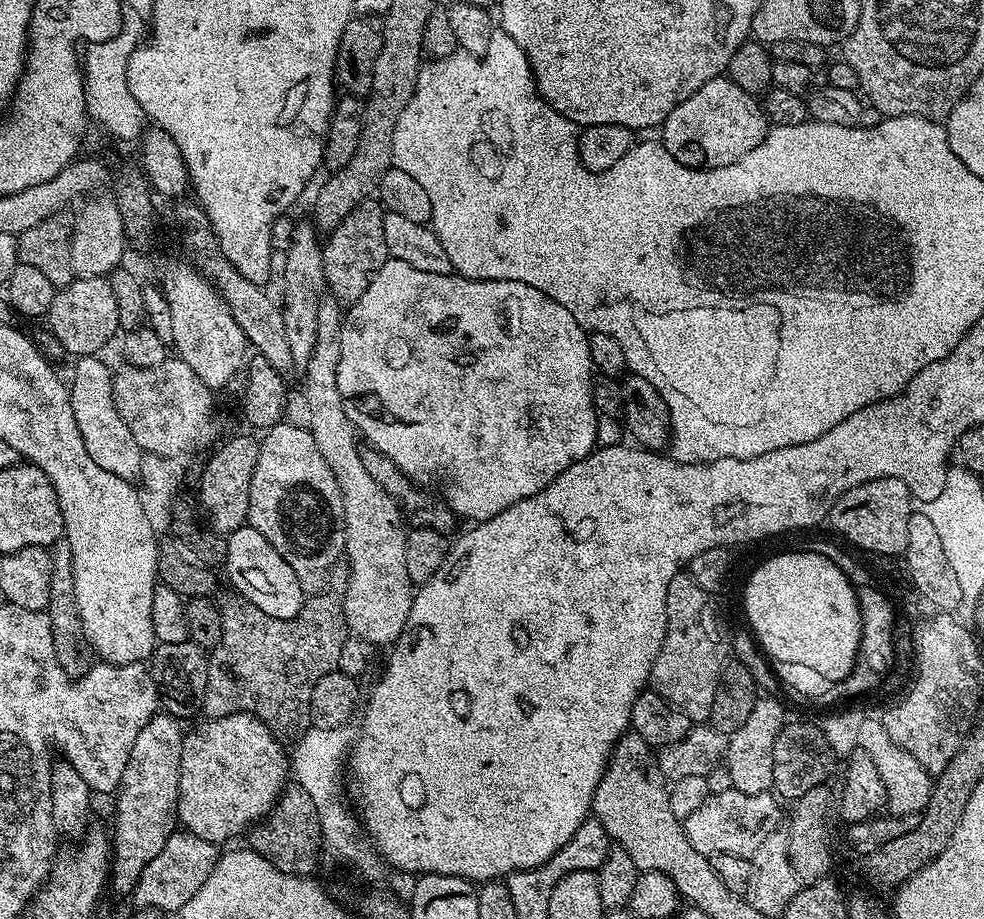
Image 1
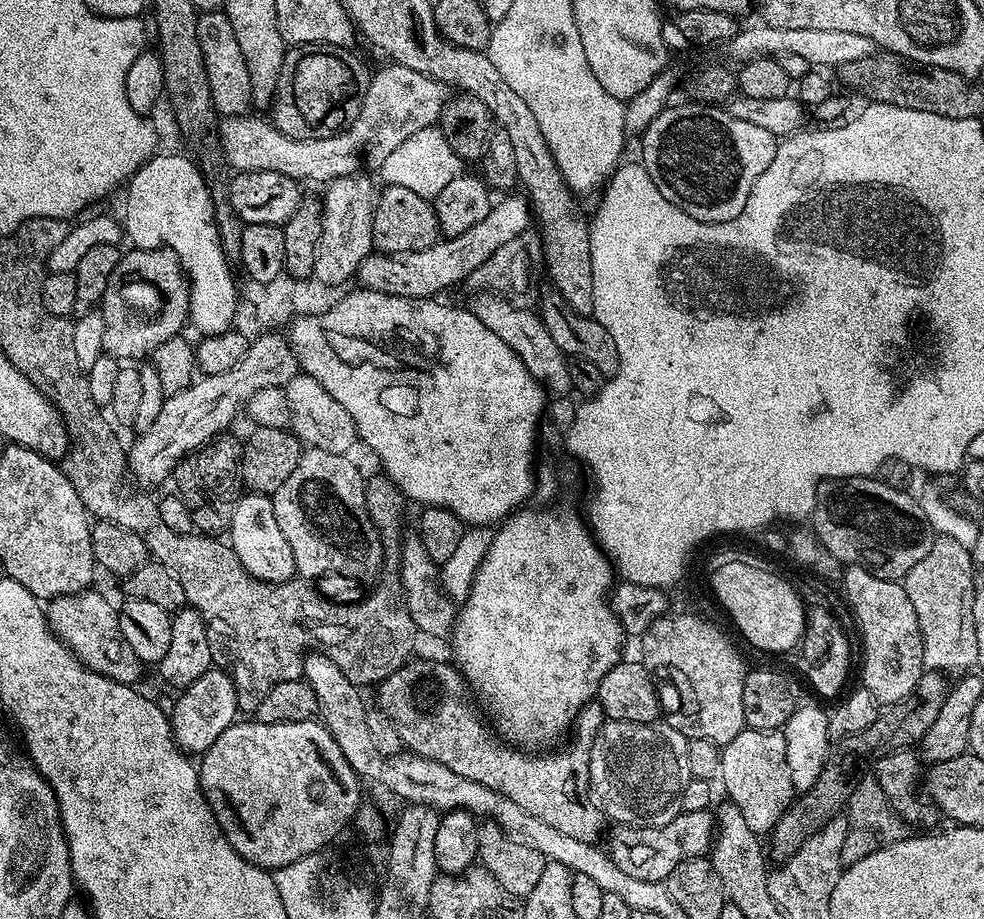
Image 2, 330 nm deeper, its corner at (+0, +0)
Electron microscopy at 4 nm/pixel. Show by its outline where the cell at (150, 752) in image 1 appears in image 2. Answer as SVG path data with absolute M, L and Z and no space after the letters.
M219 666L209 668L198 682L179 693L176 705L170 708L172 721L172 739L180 747L181 752L203 754L230 725L238 719L236 707L236 691L231 676Z

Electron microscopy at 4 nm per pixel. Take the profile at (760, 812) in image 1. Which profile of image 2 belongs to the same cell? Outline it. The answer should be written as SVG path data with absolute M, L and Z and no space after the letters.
M708 810L683 811L678 818L674 818L674 822L666 822L666 826L661 828L632 828L628 824L616 824L613 829L612 833L607 833L609 836L606 851L614 866L618 866L618 870L623 870L626 874L631 874L633 878L642 878L642 882L664 882L682 862L701 859L711 849L714 839L714 816Z

